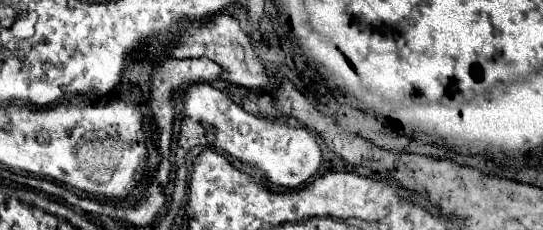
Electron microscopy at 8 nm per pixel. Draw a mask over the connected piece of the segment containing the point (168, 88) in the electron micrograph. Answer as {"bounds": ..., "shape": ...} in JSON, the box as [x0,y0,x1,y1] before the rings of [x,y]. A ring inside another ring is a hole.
{"bounds":[151,59,223,151],"shape":[[[167,59],[161,63],[161,67],[155,69],[153,73],[153,85],[151,85],[151,109],[155,117],[155,125],[159,129],[159,147],[161,151],[169,151],[171,147],[171,137],[173,137],[173,125],[175,125],[175,91],[183,85],[193,85],[193,83],[211,83],[221,79],[223,69],[209,61],[209,59]]]}

